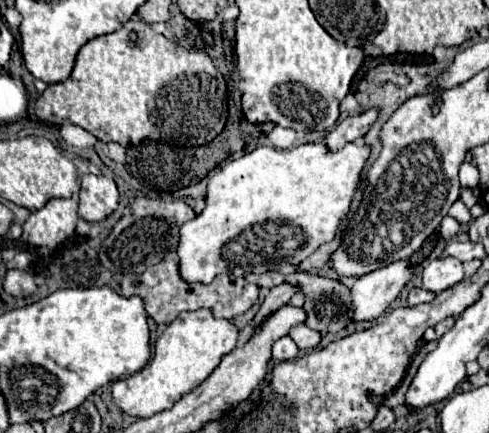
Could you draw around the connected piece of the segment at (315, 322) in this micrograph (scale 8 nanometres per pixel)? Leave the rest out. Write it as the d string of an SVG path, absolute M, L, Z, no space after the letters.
M268 271L264 275L254 275L254 273L246 273L244 275L248 283L256 283L260 287L274 287L274 285L280 285L284 281L292 283L292 285L300 285L302 293L306 293L306 313L308 313L308 319L306 319L306 325L320 331L322 335L326 333L340 333L344 331L350 323L352 323L352 297L350 297L350 289L340 283L340 281L334 281L330 277L318 277L318 275L308 275L308 273L292 273L292 275L284 275L284 273L278 273L278 271Z

